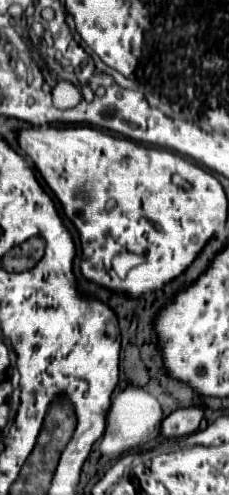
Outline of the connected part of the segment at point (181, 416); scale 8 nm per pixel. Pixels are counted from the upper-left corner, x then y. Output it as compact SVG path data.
M181 408L171 412L161 422L161 436L165 438L181 438L187 434L193 434L203 418L203 412L199 408Z

